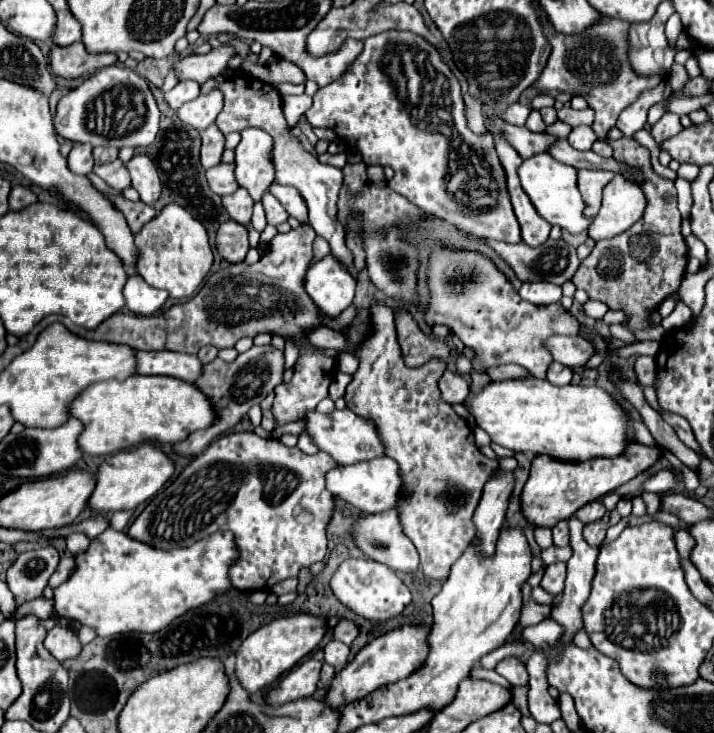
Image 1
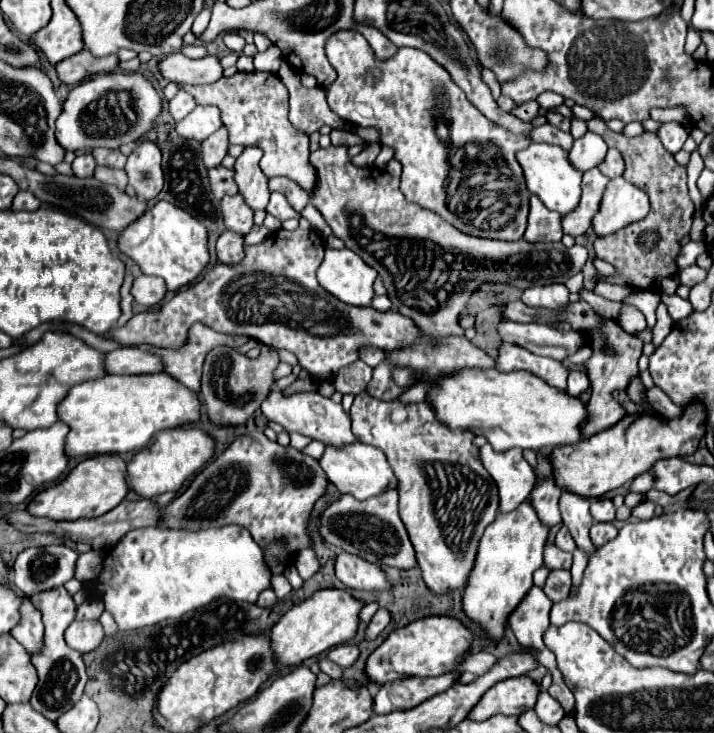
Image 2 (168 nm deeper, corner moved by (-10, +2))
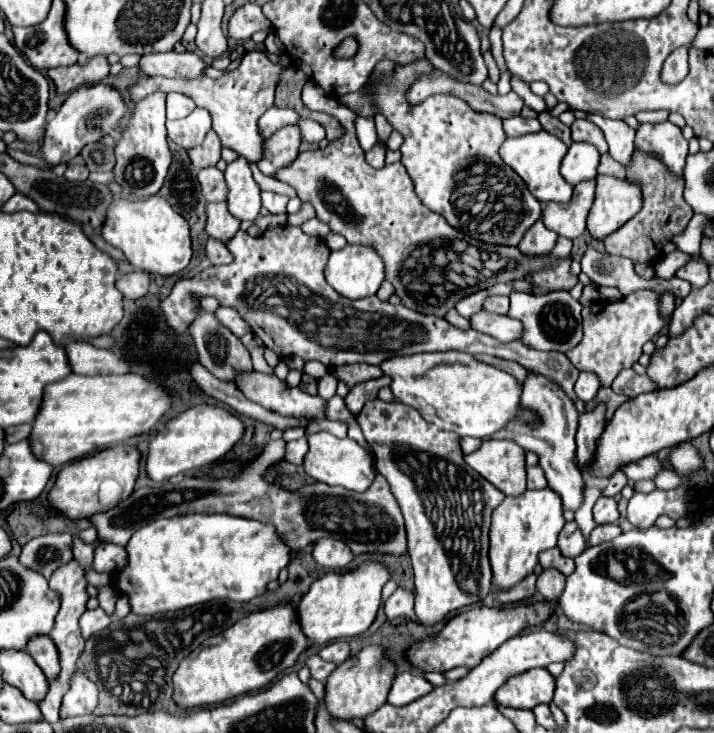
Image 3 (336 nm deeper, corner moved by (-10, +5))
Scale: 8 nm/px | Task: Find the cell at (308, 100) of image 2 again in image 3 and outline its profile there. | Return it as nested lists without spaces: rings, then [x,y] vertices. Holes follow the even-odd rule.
[[[296,125],[282,127],[270,139],[264,141],[262,159],[256,165],[264,175],[272,177],[280,167],[296,159],[298,147],[300,147],[300,133],[296,131]]]

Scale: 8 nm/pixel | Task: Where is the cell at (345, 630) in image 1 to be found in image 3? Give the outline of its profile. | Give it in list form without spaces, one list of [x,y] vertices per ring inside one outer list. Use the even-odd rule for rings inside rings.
[[[398,587],[392,597],[384,603],[384,611],[388,619],[396,619],[396,617],[408,617],[410,621],[418,621],[418,617],[414,615],[414,593]]]

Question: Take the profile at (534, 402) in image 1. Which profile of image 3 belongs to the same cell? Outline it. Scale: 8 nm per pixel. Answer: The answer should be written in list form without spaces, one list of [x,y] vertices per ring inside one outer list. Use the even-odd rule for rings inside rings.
[[[464,351],[418,353],[410,357],[386,359],[380,369],[392,379],[390,389],[394,399],[414,407],[428,423],[434,423],[442,431],[482,439],[504,429],[516,415],[530,425],[536,425],[536,417],[530,411],[520,409],[522,389],[516,387],[516,379]]]

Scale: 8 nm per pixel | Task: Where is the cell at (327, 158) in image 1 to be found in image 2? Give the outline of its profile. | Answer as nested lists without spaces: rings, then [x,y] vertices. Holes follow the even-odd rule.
[[[330,146],[326,150],[320,148],[310,154],[310,162],[316,164],[318,172],[318,186],[310,202],[320,210],[320,214],[332,228],[334,236],[342,238],[346,248],[354,250],[366,264],[370,264],[382,276],[394,310],[412,318],[416,326],[420,326],[420,332],[424,336],[464,336],[464,328],[460,328],[458,324],[458,314],[464,310],[468,296],[482,282],[500,282],[518,288],[544,286],[556,282],[564,284],[570,276],[578,274],[584,262],[588,260],[588,250],[578,244],[566,248],[562,242],[504,242],[464,234],[432,210],[408,202],[398,188],[400,178],[394,178],[386,170],[378,168],[356,168],[350,162],[346,150],[346,146]]]

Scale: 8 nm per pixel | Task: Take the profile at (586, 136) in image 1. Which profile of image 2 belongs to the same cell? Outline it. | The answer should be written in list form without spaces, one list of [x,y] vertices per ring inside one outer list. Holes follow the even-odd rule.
[[[586,132],[582,138],[574,140],[574,146],[572,146],[568,158],[578,170],[586,172],[586,170],[598,166],[604,160],[604,154],[606,154],[604,140],[594,132]]]

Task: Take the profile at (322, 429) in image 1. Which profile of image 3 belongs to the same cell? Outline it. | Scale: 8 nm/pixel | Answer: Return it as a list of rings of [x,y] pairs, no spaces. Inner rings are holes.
[[[250,371],[238,373],[234,381],[246,399],[260,403],[262,407],[272,409],[280,415],[324,419],[326,401],[322,397],[312,397],[304,393],[300,387],[288,387],[288,383],[280,381],[276,375]]]

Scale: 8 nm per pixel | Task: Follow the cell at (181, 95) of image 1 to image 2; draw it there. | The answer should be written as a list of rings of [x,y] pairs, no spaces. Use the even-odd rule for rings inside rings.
[[[180,90],[170,102],[168,102],[168,110],[172,114],[172,118],[178,122],[180,118],[184,118],[188,112],[192,112],[196,108],[196,100],[190,92]]]

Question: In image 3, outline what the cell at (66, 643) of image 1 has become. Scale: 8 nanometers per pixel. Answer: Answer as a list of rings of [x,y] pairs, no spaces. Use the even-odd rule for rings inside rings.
[[[92,609],[92,611],[86,611],[82,617],[80,617],[80,629],[82,629],[82,635],[84,639],[104,631],[108,625],[110,625],[110,617],[104,613],[104,609]]]

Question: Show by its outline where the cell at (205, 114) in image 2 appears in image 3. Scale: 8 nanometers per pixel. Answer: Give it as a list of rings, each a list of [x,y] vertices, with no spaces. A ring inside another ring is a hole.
[[[196,107],[192,115],[178,119],[178,121],[166,121],[168,139],[174,141],[182,149],[192,149],[200,145],[206,137],[206,133],[212,129],[212,117],[208,111]]]

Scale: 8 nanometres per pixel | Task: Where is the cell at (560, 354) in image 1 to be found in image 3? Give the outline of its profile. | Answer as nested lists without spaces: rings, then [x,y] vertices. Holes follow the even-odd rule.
[[[478,311],[470,317],[470,327],[492,335],[494,339],[500,341],[512,341],[512,339],[520,339],[520,321],[508,317],[508,315],[496,315],[496,313],[488,313],[488,311]]]

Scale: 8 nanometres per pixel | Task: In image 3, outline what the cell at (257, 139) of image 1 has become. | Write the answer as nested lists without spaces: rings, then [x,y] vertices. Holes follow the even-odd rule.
[[[244,157],[228,163],[224,171],[224,179],[228,185],[228,211],[246,223],[252,223],[260,213],[260,187],[252,179],[252,171]]]

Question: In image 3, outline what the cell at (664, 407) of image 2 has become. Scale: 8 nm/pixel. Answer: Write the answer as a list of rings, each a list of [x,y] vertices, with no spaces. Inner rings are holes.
[[[632,369],[620,371],[620,375],[612,383],[614,393],[624,393],[628,397],[636,397],[640,393],[648,393],[652,389],[658,389],[646,375],[638,375]]]

